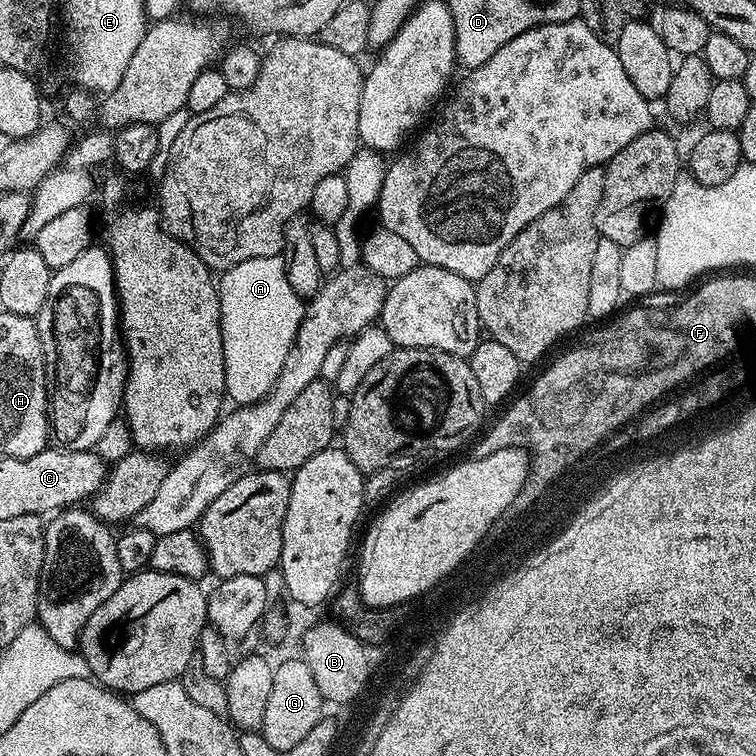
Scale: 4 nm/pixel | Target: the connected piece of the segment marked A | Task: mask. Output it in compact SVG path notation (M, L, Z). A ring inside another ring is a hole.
M283 255L250 258L250 262L238 262L238 266L228 268L219 277L218 291L222 354L226 366L224 391L233 405L257 404L274 386L278 374L282 374L286 354L290 354L290 350L296 345L298 326L304 317L305 301L300 293L294 290L294 286L290 286L290 278L286 278Z

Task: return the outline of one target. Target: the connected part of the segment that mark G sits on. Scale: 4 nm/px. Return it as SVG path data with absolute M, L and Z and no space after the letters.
M303 658L284 661L275 665L272 669L274 686L270 686L270 698L266 701L266 718L262 718L262 726L259 732L282 754L287 754L291 748L298 746L310 730L325 715L326 702L318 690L318 685L314 682L310 666Z

